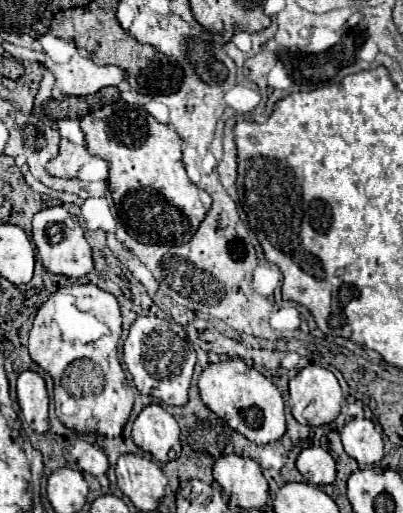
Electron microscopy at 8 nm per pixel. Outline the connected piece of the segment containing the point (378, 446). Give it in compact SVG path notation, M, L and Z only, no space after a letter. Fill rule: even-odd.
M352 419L342 429L341 441L346 455L362 465L372 465L384 457L382 435L370 419Z

